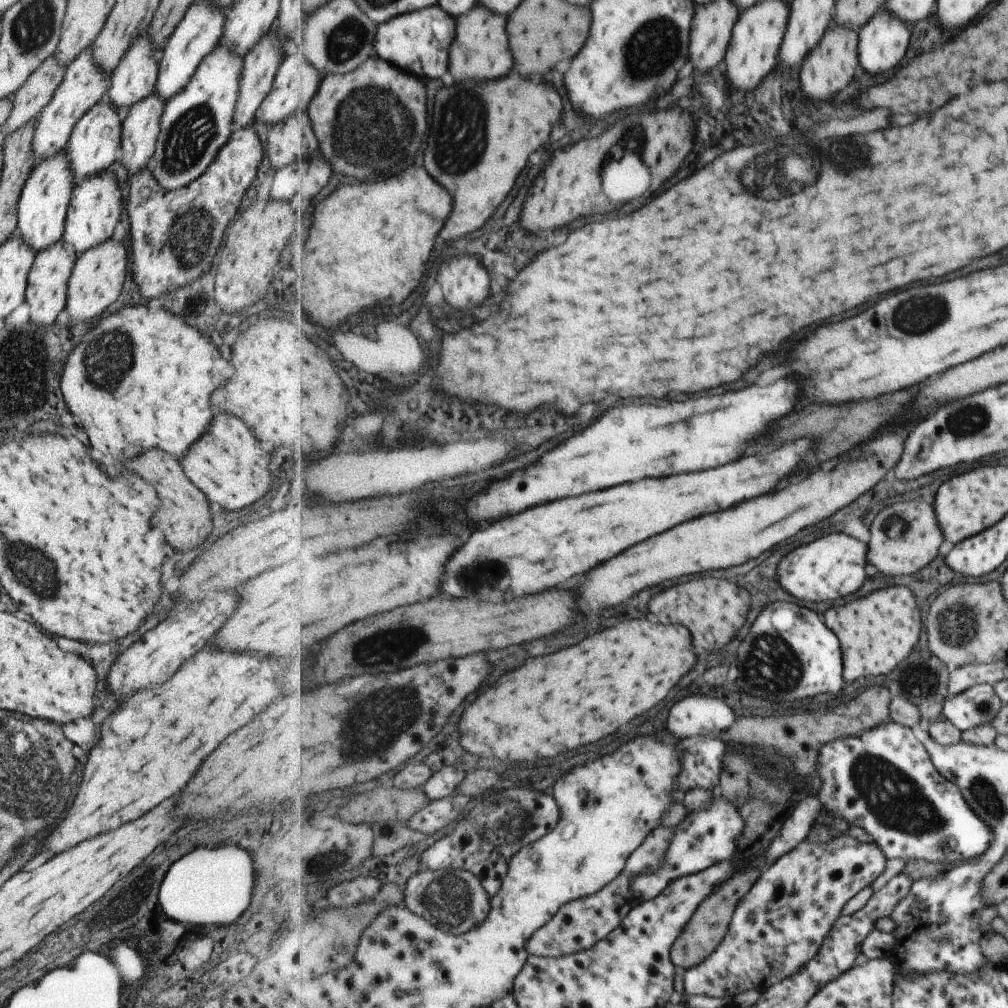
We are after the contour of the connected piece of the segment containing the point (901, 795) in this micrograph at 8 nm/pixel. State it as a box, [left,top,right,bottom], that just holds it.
[816,720,994,864]

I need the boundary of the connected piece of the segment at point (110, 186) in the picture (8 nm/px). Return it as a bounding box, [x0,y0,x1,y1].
[61,171,121,256]

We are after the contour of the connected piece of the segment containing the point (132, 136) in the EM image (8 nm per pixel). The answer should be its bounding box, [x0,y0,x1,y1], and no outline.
[119,85,164,175]

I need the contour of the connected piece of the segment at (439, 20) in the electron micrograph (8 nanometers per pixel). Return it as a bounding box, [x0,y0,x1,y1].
[376,5,458,78]

